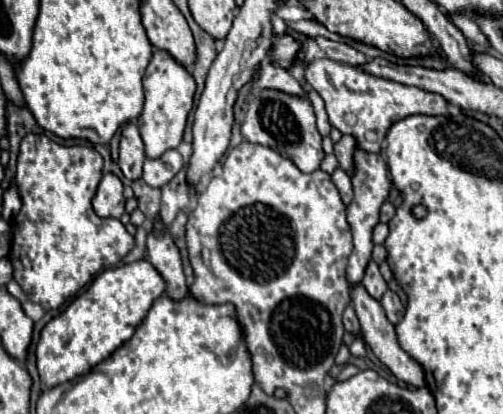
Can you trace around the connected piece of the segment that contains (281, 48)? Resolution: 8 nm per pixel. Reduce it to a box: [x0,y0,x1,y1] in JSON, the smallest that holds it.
[271,36,299,70]

